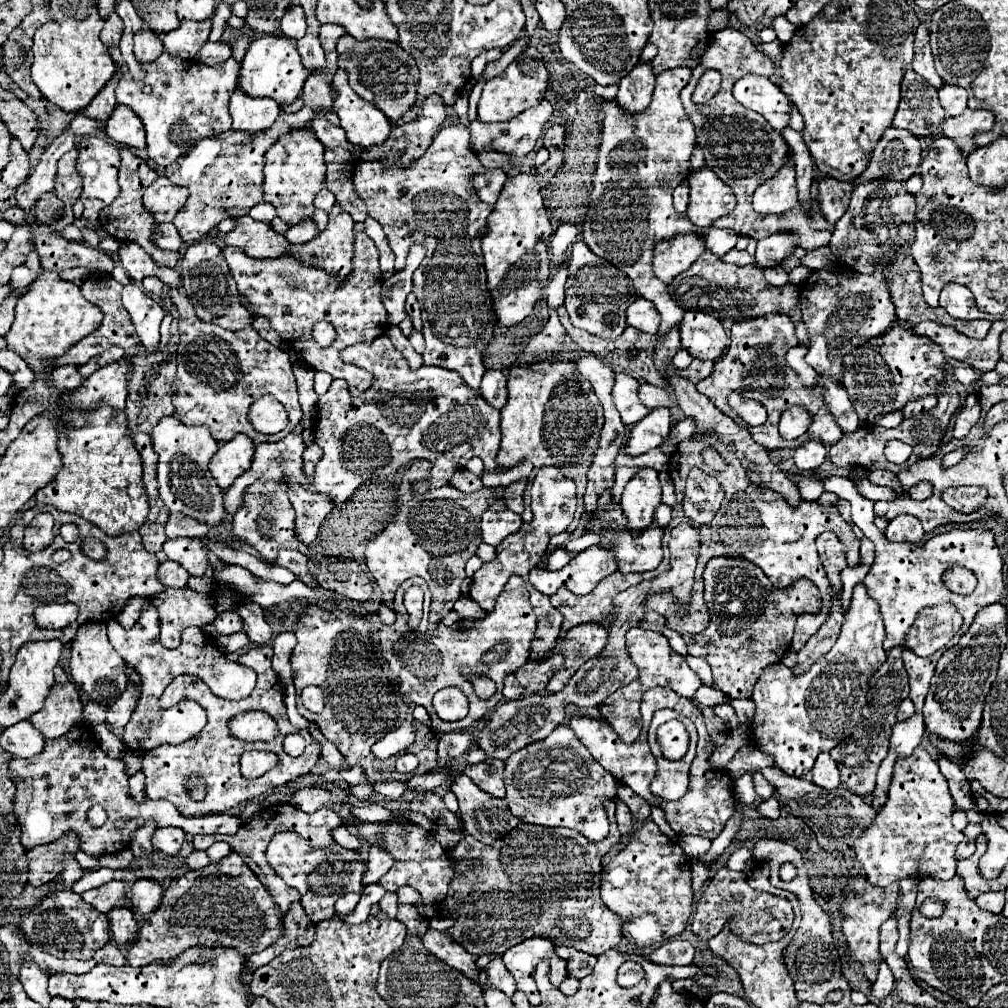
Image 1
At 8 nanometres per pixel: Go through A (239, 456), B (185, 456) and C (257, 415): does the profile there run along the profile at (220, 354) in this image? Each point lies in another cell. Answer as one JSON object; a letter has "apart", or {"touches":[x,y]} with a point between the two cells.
{"A":{"touches":[239,433]},"B":{"touches":[197,425]},"C":{"touches":[280,403]}}

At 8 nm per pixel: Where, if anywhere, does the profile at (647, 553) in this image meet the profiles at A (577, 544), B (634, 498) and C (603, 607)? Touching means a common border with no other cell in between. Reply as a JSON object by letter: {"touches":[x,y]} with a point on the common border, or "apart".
{"A":{"touches":[595,534]},"B":{"touches":[628,524]},"C":{"touches":[634,572]}}

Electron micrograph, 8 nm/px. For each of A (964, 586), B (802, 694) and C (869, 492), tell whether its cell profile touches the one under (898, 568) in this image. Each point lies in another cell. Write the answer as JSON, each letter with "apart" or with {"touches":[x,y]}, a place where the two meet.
{"A":{"touches":[965,568]},"B":{"touches":[880,614]},"C":{"touches":[858,489]}}

